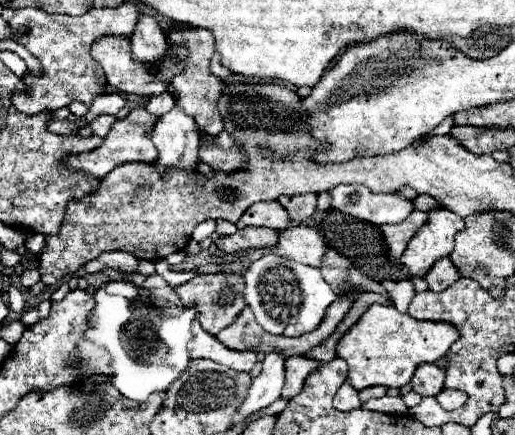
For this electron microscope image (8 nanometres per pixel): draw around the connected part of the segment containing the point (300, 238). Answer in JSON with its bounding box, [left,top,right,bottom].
[242,226,327,275]

